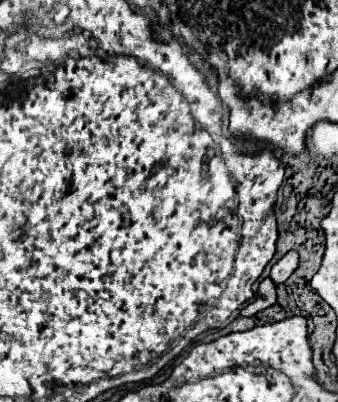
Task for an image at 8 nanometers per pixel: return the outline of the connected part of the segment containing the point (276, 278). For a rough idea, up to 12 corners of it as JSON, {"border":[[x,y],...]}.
{"border":[[288,251],[270,271],[274,285],[298,267],[298,253]]}

